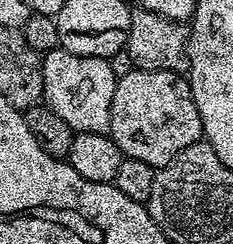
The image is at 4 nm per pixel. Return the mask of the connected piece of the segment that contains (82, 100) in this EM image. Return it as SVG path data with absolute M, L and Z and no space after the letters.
M60 47L44 54L41 58L41 70L43 71L43 98L44 104L49 106L67 127L71 127L74 134L78 133L104 133L108 134L111 127L111 99L115 99L115 87L119 76L118 70L113 70L114 62L104 57L88 57L87 55L75 55L71 51Z

